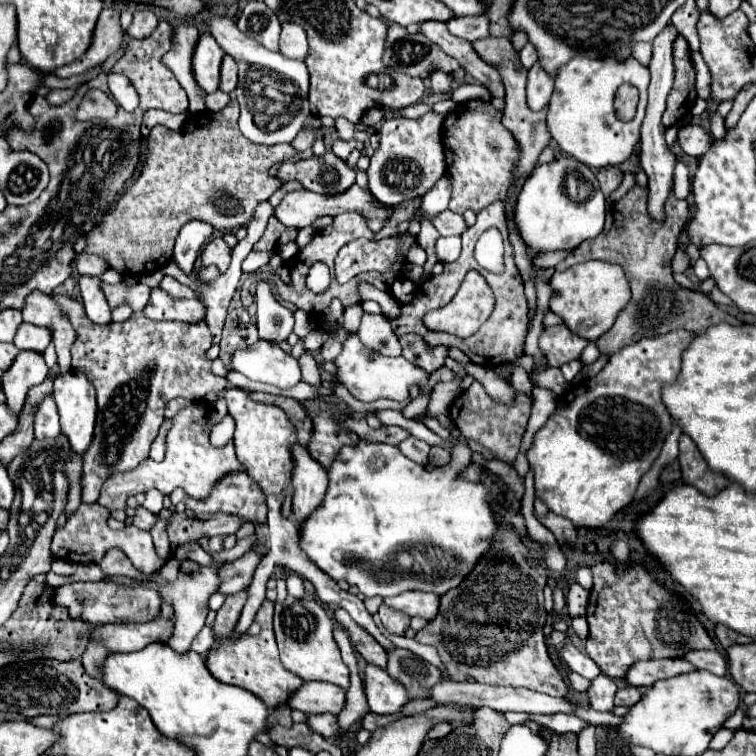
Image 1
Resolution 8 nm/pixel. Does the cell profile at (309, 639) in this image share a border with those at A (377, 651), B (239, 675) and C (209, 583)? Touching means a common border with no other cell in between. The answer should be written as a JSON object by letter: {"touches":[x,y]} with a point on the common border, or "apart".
{"A":{"touches":[331,617]},"B":{"touches":[278,648]},"C":"apart"}

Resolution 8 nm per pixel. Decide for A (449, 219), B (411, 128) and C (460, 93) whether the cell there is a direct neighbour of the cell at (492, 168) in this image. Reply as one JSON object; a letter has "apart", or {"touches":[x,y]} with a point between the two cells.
{"A":{"touches":[454,212]},"B":{"touches":[443,145]},"C":{"touches":[474,98]}}

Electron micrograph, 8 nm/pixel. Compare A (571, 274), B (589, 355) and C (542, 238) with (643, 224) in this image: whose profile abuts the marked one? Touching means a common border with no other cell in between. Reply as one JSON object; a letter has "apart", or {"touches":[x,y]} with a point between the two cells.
{"A":{"touches":[625,279]},"B":{"touches":[598,347]},"C":{"touches":[588,239]}}

